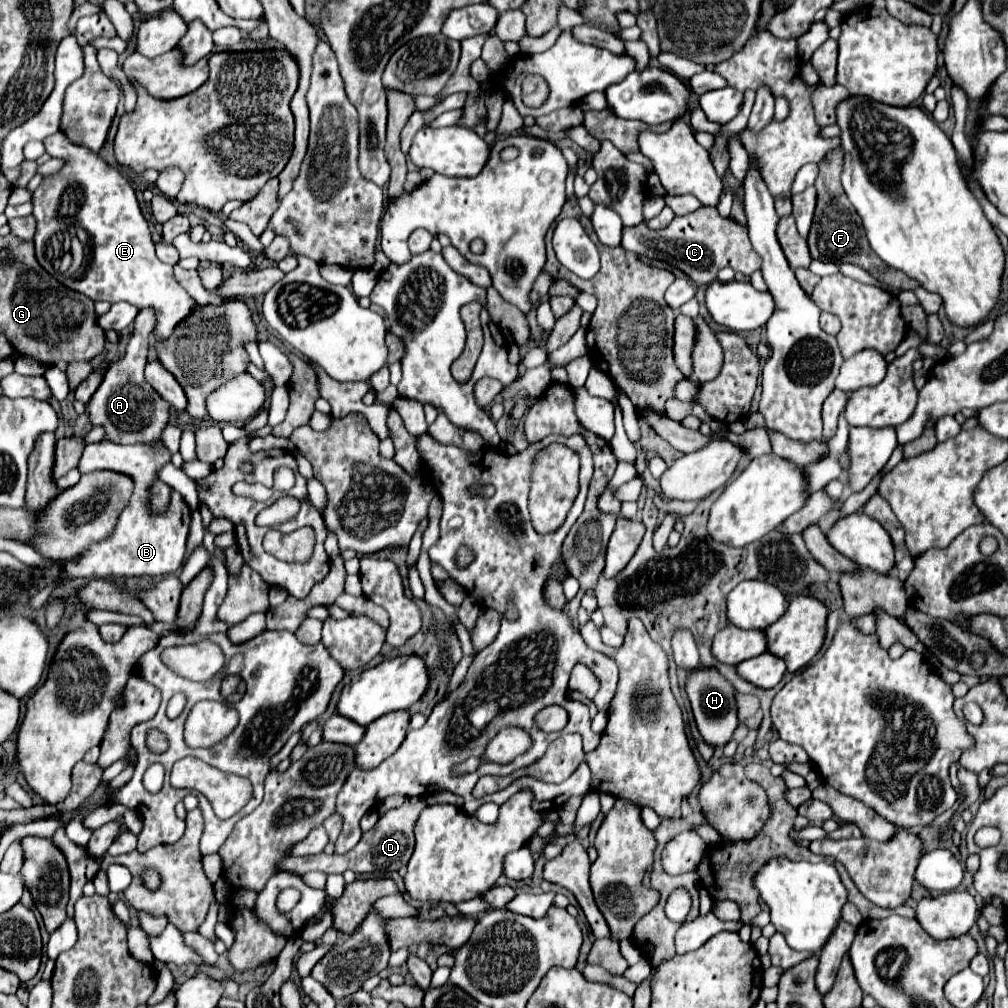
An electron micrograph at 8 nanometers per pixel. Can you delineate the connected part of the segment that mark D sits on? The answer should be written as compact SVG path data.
M411 797L405 799L405 803L397 809L387 811L377 825L363 833L361 841L345 855L311 855L311 857L287 857L283 861L277 863L277 871L289 871L295 875L303 875L309 871L323 871L323 873L343 873L347 869L355 871L355 873L389 873L389 871L397 871L403 865L409 863L411 855L413 855L413 847L415 847L415 837L413 837L413 825L419 817L419 813L427 807L427 801L423 797Z

